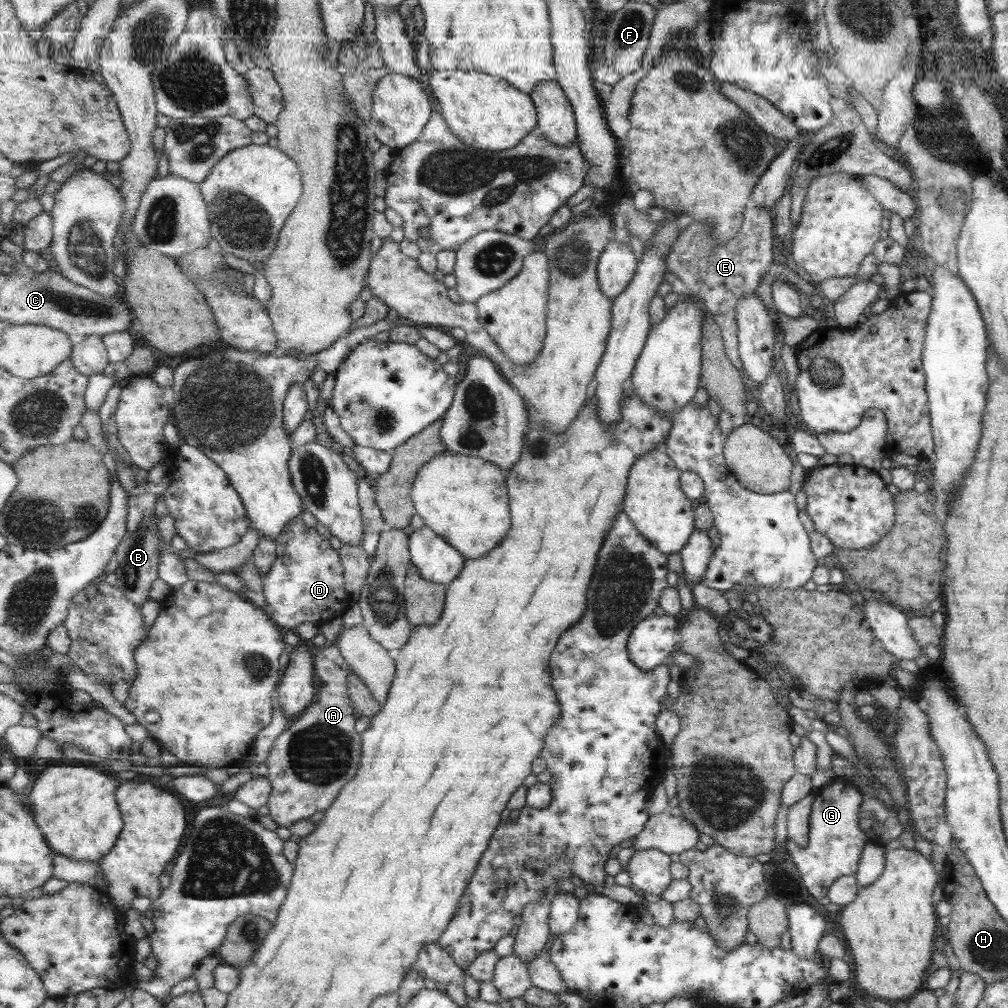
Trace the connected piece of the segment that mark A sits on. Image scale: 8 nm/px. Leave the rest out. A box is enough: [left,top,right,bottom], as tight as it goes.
[265,644,362,829]

